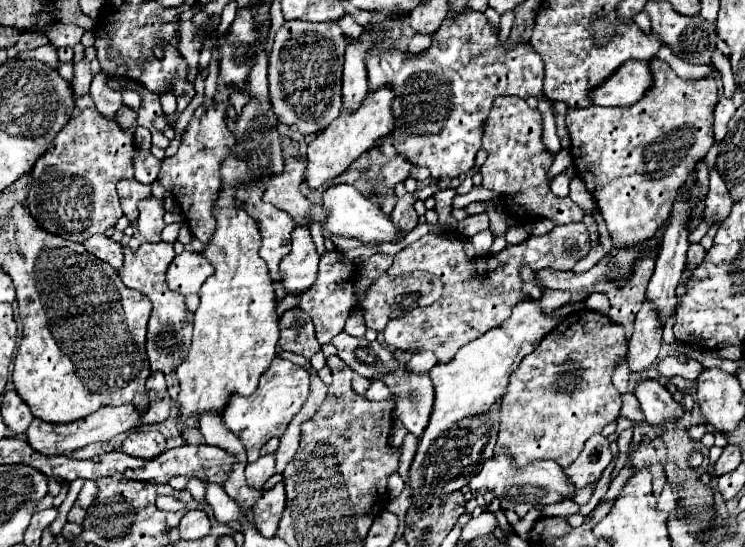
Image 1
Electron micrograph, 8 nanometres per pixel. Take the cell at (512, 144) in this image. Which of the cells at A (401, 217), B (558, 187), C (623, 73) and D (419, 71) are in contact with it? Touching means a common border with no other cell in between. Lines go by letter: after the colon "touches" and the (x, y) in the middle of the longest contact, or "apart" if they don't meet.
A: apart
B: touches (555, 194)
C: apart
D: touches (490, 111)

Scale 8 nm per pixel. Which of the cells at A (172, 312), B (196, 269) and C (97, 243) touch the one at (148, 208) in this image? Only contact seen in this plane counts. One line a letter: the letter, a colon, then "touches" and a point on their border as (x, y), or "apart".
A: touches (151, 241)
B: apart
C: apart

